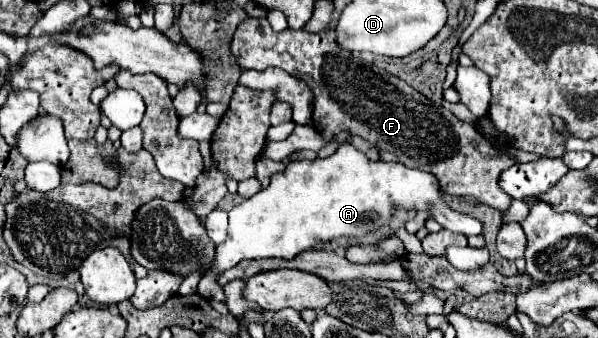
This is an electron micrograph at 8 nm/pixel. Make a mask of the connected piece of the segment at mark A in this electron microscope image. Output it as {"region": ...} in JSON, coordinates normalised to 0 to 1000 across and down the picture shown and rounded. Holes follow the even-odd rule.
{"region":[[[572,429],[548,470],[482,482],[472,512],[455,524],[445,559],[405,595],[381,630],[381,701],[361,731],[358,802],[331,837],[329,861],[351,891],[378,893],[373,852],[361,837],[365,802],[385,796],[408,766],[488,766],[532,719],[545,719],[572,695],[605,701],[615,683],[642,666],[666,618],[722,624],[726,648],[742,678],[773,689],[779,701],[806,689],[806,660],[799,648],[773,636],[746,607],[742,571],[736,565],[726,518],[682,500],[669,482],[619,476],[589,429]],[[408,707],[418,707],[418,737],[408,737]]]}

